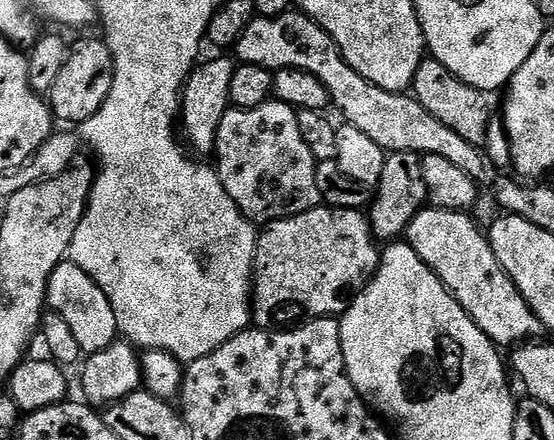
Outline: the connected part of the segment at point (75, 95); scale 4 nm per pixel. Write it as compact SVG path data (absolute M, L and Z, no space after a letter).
M88 37L69 48L66 63L58 74L54 87L50 87L46 95L53 118L57 122L65 121L73 127L83 125L86 119L100 110L102 103L106 103L110 87L114 87L114 59L110 55L110 47L107 41L96 37Z

